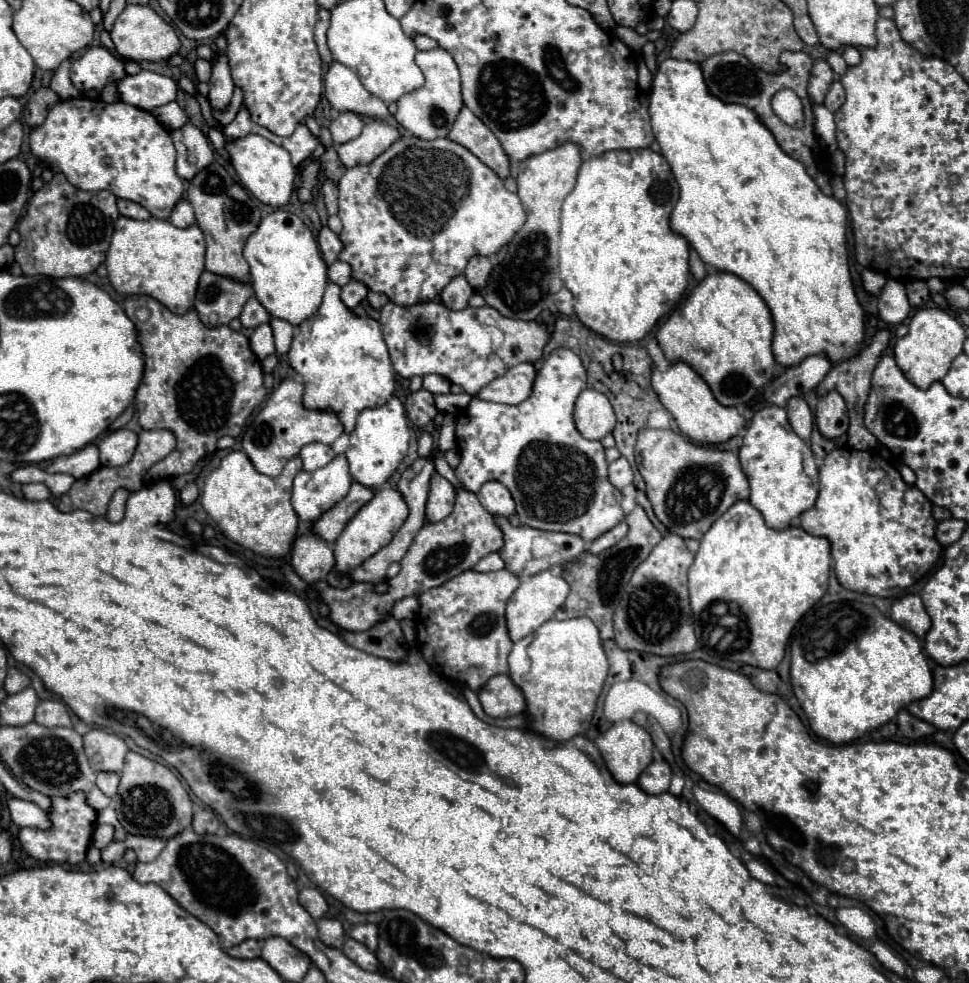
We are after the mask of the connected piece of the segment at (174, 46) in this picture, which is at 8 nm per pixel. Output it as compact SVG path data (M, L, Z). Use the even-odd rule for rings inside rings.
M125 5L117 21L113 23L111 39L115 51L123 59L131 59L131 61L165 61L171 55L175 55L181 47L173 27L165 23L149 5Z

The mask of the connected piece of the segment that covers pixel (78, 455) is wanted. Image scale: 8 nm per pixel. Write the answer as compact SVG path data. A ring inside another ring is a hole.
M87 445L71 455L57 457L47 465L47 473L71 473L75 479L81 479L89 473L93 473L99 467L99 449L97 445Z

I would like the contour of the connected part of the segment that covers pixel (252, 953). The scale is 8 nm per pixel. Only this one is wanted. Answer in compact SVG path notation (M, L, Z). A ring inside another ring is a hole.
M247 939L247 941L231 947L227 953L231 957L239 957L239 959L257 959L261 953L261 943L255 939Z

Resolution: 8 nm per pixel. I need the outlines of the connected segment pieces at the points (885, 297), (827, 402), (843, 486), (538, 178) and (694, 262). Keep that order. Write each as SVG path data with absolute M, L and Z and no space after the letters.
M887 279L879 295L879 317L889 325L903 323L909 317L909 301L901 281Z
M829 391L827 395L823 395L815 407L815 419L823 437L841 437L849 427L849 415L843 397L837 391Z
M849 447L833 449L825 455L819 467L819 481L821 489L817 503L803 511L799 519L805 531L813 535L825 535L831 541L835 575L845 589L893 599L937 565L943 547L935 539L937 521L931 515L929 499L917 487L907 485L899 471L877 453Z
M565 143L541 155L533 155L521 163L517 175L517 195L527 213L525 225L513 235L505 259L493 267L487 285L479 289L485 303L497 309L503 317L533 321L547 305L549 297L555 295L563 283L559 279L559 209L563 199L575 187L575 173L581 165L581 149Z
M691 249L691 255L689 255L689 267L691 267L691 273L697 281L701 281L705 275L707 275L707 269L705 269L705 263L699 259L697 251Z

